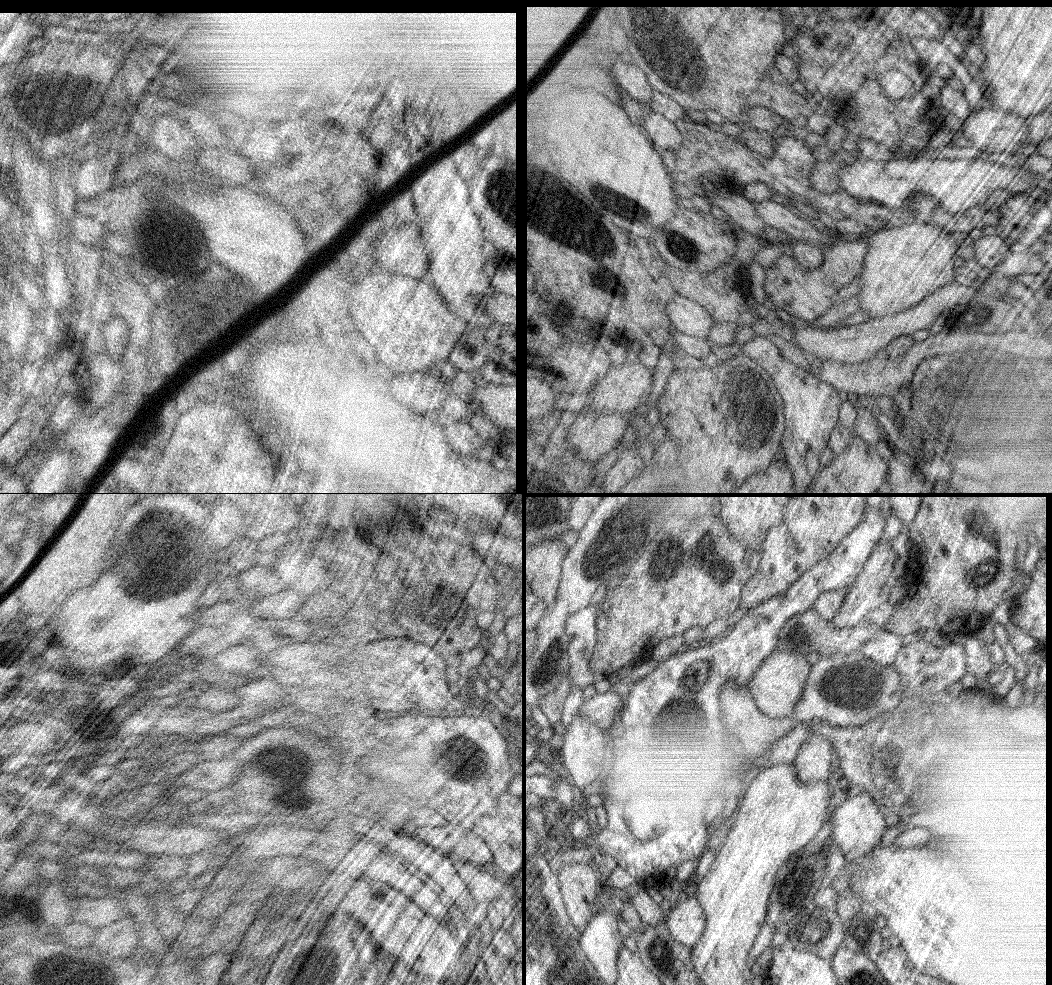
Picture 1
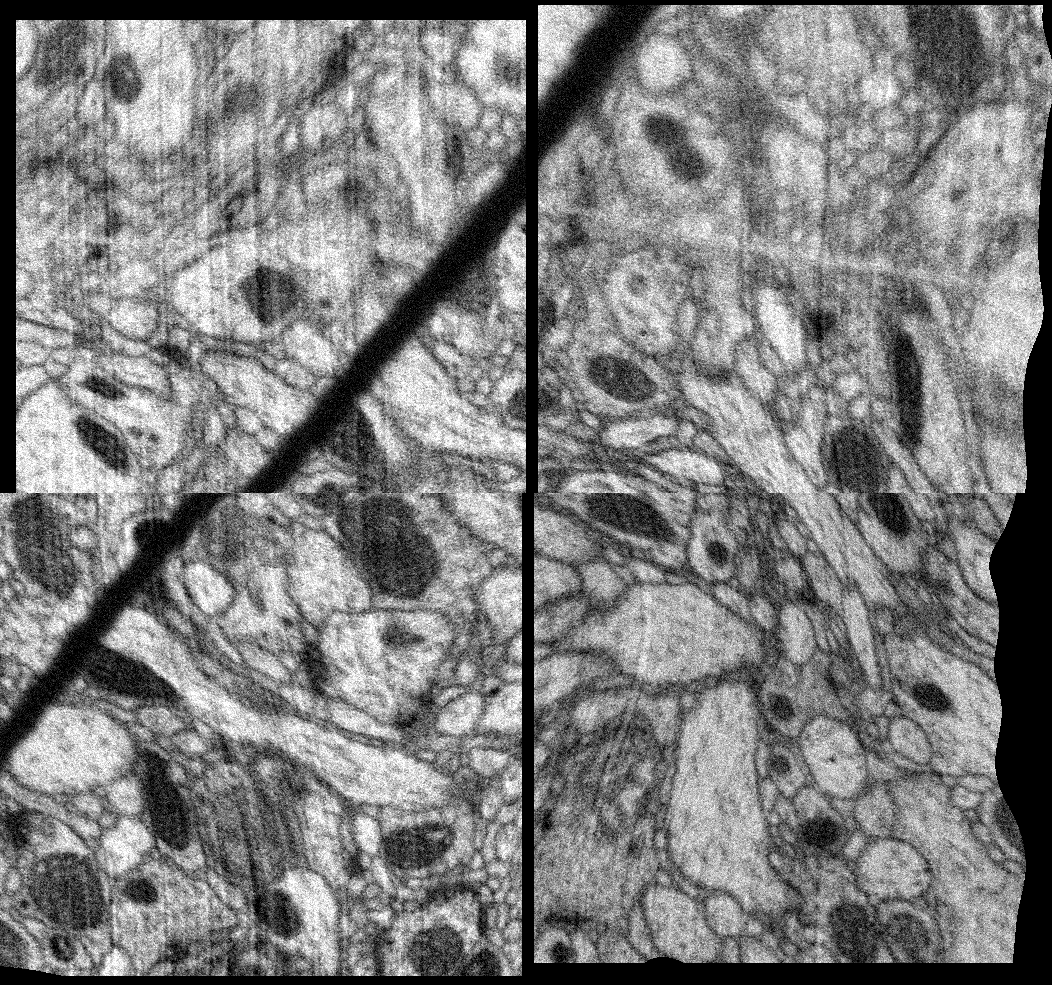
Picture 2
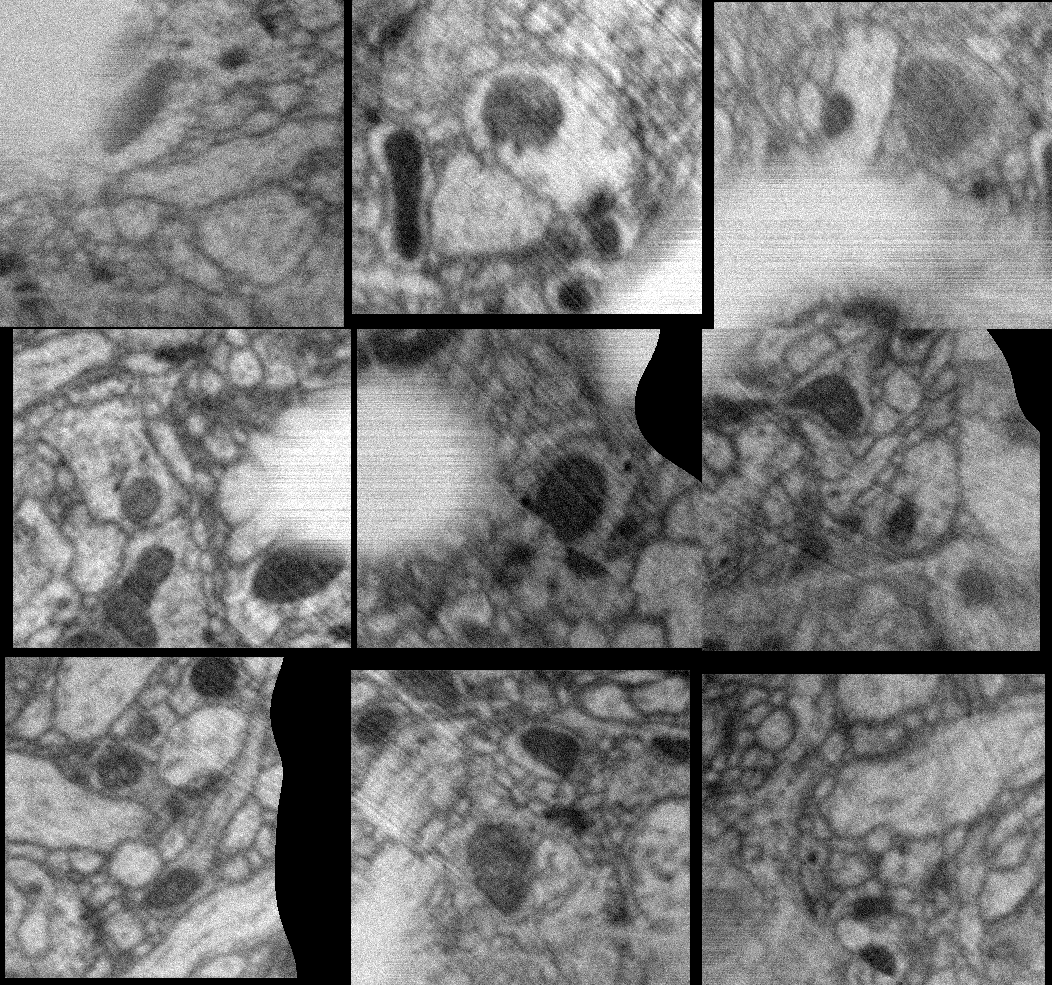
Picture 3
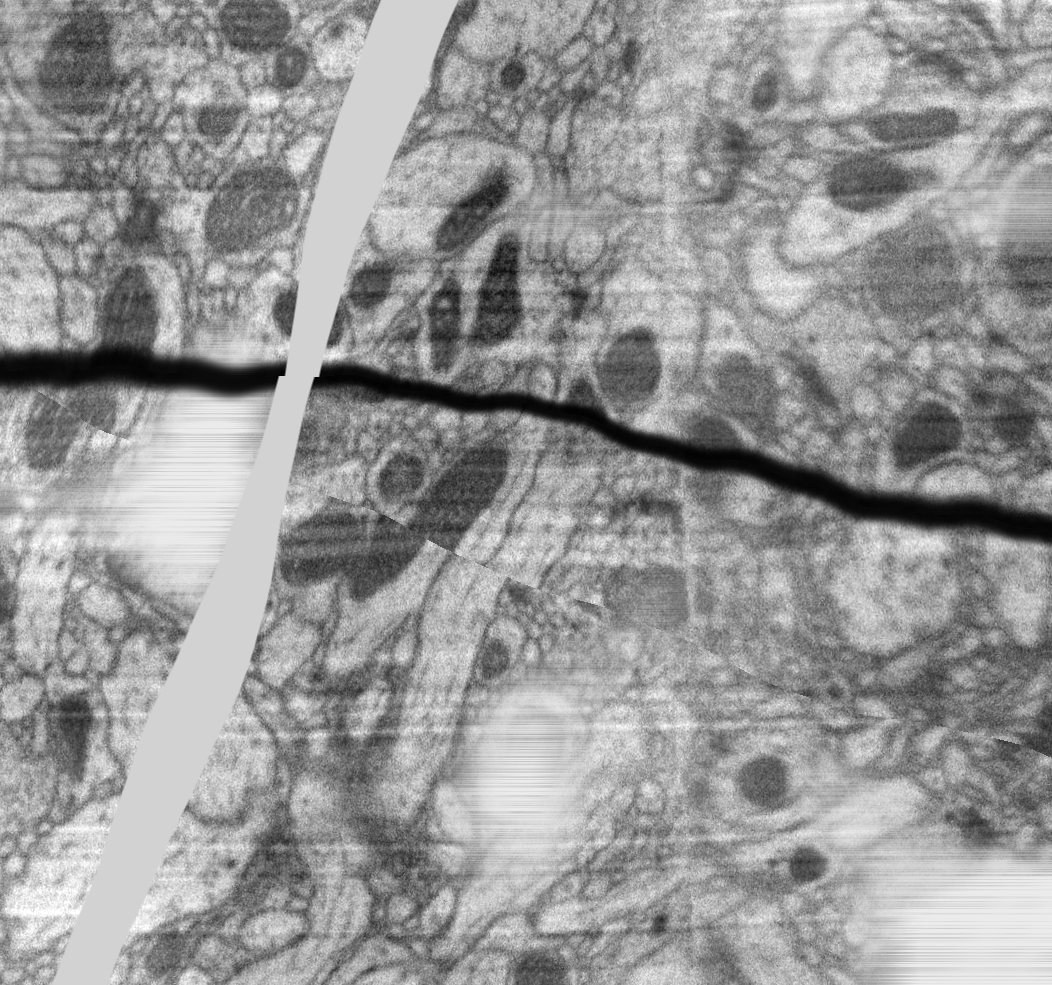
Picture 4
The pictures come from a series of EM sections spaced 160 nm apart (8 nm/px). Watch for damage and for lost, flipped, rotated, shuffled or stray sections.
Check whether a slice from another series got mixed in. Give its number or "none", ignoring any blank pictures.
none

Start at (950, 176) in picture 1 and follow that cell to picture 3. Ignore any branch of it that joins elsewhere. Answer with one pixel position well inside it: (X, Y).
(775, 731)

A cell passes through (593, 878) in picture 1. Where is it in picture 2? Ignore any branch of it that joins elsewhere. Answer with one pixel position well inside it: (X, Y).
(845, 494)

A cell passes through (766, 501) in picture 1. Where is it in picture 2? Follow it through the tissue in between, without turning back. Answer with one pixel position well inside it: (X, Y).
(324, 579)

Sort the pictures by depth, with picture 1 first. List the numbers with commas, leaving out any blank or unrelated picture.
1, 3, 2, 4

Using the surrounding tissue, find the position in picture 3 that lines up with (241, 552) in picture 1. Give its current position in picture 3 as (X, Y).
(508, 36)

